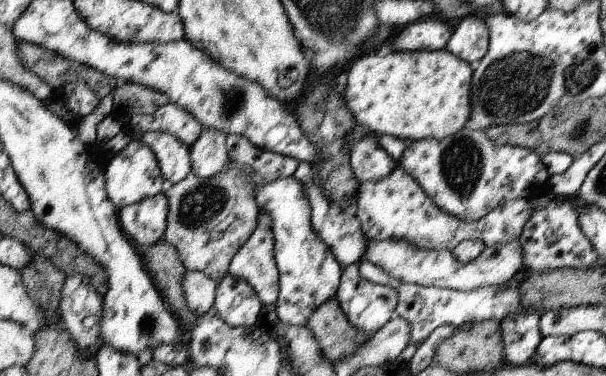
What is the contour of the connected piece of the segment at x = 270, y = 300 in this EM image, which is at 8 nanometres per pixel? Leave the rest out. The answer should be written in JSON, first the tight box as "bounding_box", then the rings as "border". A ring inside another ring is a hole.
{"bounding_box":[228,210,279,305],"border":[[[259,210],[258,224],[256,230],[250,234],[250,238],[238,249],[234,258],[230,261],[228,274],[232,274],[234,278],[246,280],[256,291],[256,296],[264,305],[275,304],[279,295],[279,272],[276,260],[274,258],[274,232],[272,232],[272,218],[270,214]]]}

